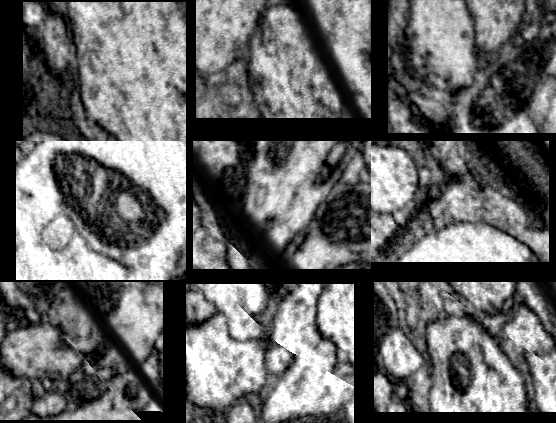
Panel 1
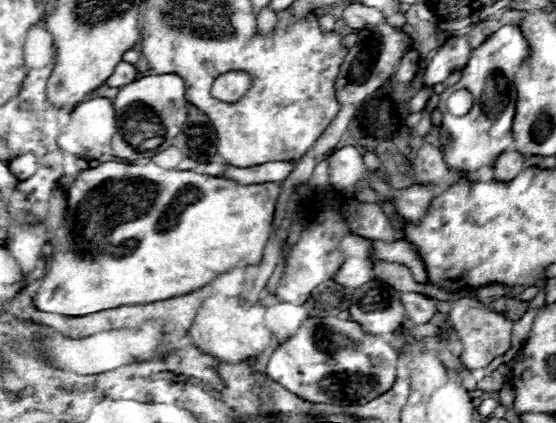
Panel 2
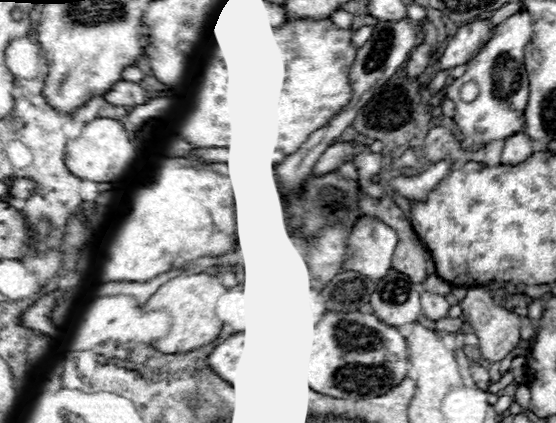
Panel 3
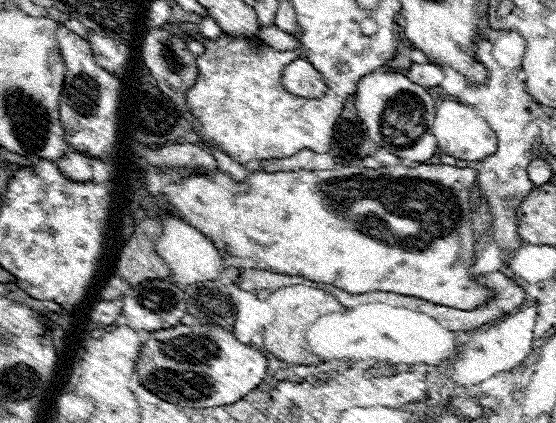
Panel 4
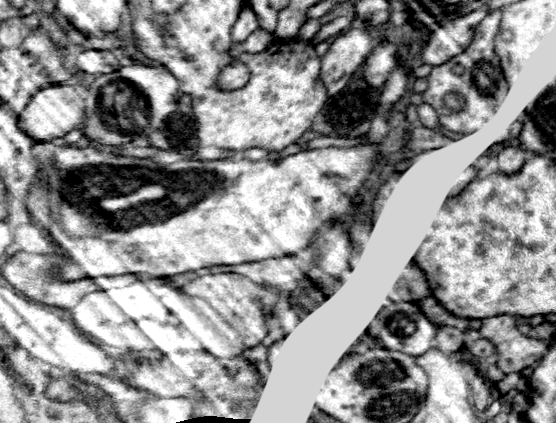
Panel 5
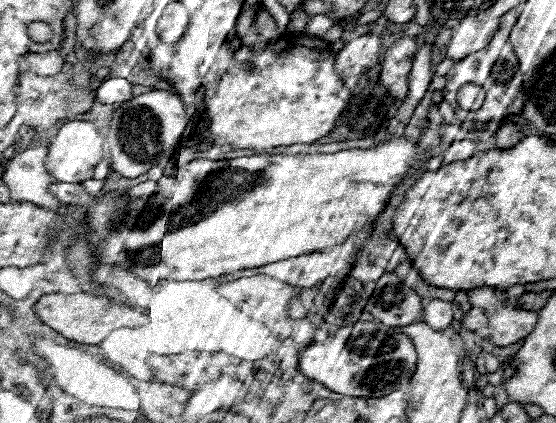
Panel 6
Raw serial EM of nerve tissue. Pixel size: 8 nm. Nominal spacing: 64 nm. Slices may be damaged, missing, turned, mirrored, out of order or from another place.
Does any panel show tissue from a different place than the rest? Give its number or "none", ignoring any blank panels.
1

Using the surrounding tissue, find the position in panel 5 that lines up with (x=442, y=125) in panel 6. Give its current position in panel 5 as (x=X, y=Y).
(x=422, y=127)

